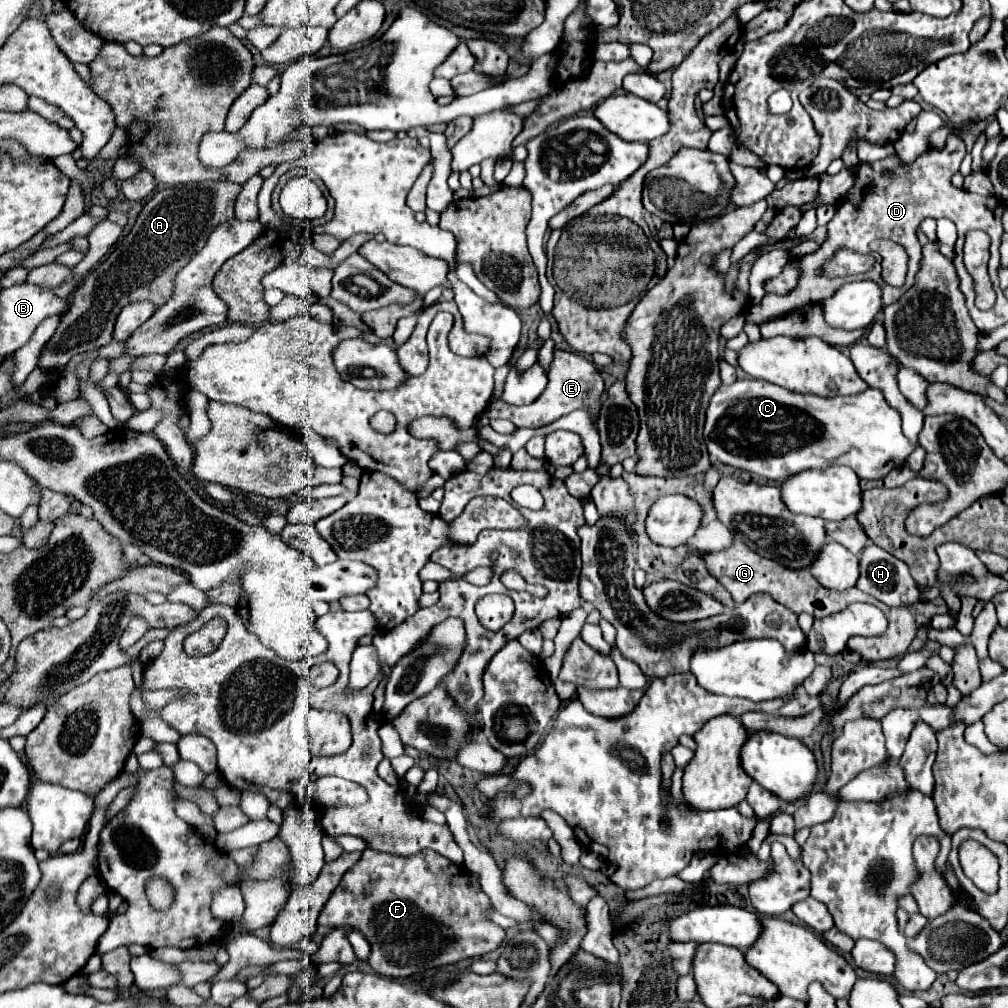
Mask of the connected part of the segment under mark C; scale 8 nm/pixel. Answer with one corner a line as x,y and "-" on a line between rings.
736,380
732,386
720,386
718,392
710,400
710,408
706,412
706,428
704,438
712,458
760,474
768,480
782,482
788,476
794,476
802,470
810,468
828,468
836,462
842,466
850,466
858,472
860,478
880,480
894,468
906,464
906,458
914,452
916,444
912,444
900,426
900,416
890,408
882,396
882,392
868,388
858,396
836,396
822,398
816,394
798,394
774,384
766,384
764,380

